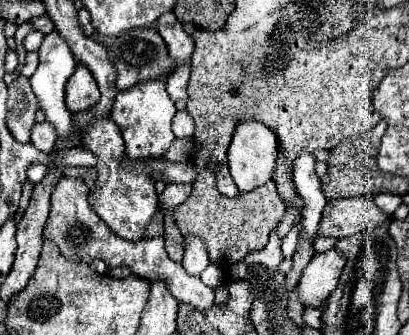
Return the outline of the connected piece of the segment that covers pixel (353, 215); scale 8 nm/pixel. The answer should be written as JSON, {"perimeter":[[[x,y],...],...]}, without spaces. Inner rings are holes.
{"perimeter":[[[369,195],[339,199],[327,203],[317,235],[321,237],[351,237],[361,229],[375,229],[389,217],[375,205]]]}

